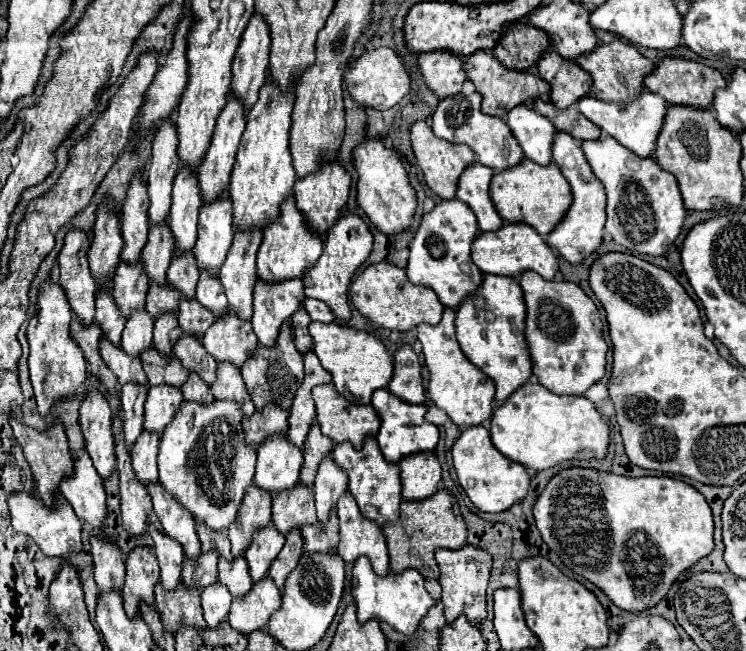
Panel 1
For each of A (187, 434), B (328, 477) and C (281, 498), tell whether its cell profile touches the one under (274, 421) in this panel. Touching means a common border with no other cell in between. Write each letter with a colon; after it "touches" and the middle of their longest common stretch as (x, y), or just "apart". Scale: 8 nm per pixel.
A: touches (244, 434)
B: apart
C: apart

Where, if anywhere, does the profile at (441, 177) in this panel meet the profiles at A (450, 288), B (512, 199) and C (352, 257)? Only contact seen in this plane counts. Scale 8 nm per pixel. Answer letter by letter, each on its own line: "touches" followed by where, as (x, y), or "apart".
A: touches (447, 199)
B: apart
C: apart

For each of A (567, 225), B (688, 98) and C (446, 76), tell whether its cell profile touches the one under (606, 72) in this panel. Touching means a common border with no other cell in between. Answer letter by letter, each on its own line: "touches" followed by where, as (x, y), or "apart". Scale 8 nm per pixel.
A: apart
B: touches (649, 75)
C: apart

